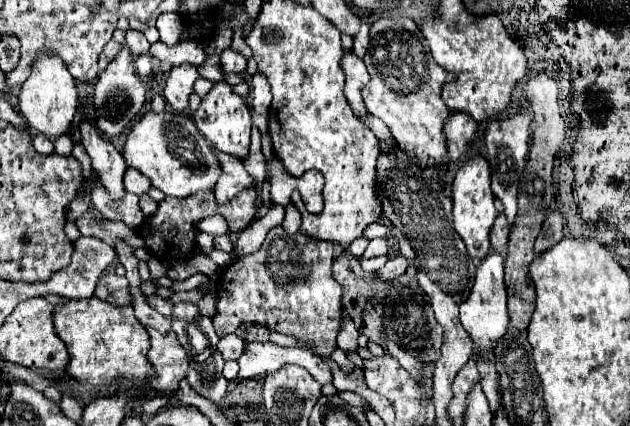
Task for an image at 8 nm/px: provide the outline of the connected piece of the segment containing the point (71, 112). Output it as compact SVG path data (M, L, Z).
M41 53L31 69L31 77L23 83L23 89L19 93L19 111L27 119L29 127L43 133L49 139L57 139L61 135L67 135L75 117L75 111L79 107L79 95L75 81L63 61L55 55Z

